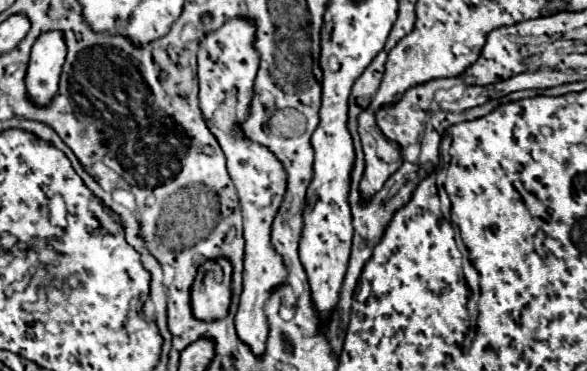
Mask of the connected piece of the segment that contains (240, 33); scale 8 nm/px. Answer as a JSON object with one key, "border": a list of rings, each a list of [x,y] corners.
{"border":[[[246,17],[228,19],[220,29],[208,33],[200,41],[198,51],[198,81],[200,81],[200,111],[210,133],[218,139],[226,161],[228,173],[236,185],[242,217],[244,217],[244,291],[236,313],[238,337],[260,355],[268,337],[268,323],[264,315],[264,303],[272,291],[280,289],[288,279],[288,267],[270,243],[272,223],[284,201],[286,193],[286,171],[278,157],[264,145],[242,135],[240,125],[250,117],[250,103],[254,97],[254,81],[260,65],[256,51],[256,23]]]}

